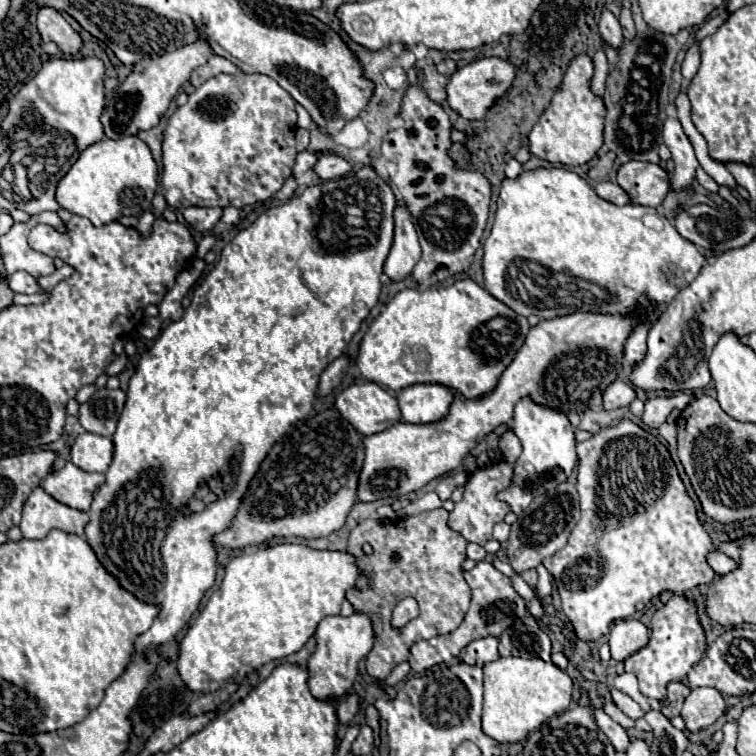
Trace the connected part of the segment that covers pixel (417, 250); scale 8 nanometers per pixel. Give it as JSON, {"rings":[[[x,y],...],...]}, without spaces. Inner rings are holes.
{"rings":[[[397,205],[393,211],[395,217],[395,235],[393,247],[385,261],[385,273],[393,281],[401,281],[411,275],[415,263],[421,259],[421,247],[417,239],[417,231],[413,227],[411,215],[405,205]]]}

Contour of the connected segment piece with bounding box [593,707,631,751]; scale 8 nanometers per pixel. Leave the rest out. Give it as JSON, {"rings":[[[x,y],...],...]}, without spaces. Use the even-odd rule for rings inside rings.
{"rings":[[[597,707],[597,709],[593,709],[593,715],[595,715],[595,721],[597,721],[597,725],[599,725],[599,729],[607,735],[607,739],[611,741],[611,745],[617,749],[617,751],[625,751],[627,749],[627,745],[629,745],[629,735],[627,735],[627,731],[619,725],[619,723],[615,723],[601,707]]]}

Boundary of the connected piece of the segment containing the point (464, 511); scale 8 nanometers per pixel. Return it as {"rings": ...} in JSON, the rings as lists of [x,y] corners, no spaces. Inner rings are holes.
{"rings":[[[497,461],[491,467],[477,469],[475,473],[471,473],[465,483],[463,499],[455,505],[455,509],[449,515],[449,527],[457,531],[461,537],[465,537],[469,543],[485,545],[491,539],[493,525],[503,521],[503,517],[511,511],[509,505],[495,499],[495,493],[505,489],[505,485],[509,485],[511,475],[513,475],[513,463],[507,463],[507,461]]]}

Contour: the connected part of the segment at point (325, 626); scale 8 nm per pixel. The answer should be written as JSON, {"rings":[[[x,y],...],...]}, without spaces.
{"rings":[[[359,611],[349,617],[329,615],[319,623],[319,627],[315,631],[315,639],[317,639],[317,649],[307,663],[307,669],[311,673],[311,677],[309,677],[311,693],[319,699],[341,697],[345,691],[351,689],[351,685],[357,677],[359,659],[365,657],[369,653],[369,649],[373,647],[371,615],[359,613]]]}

